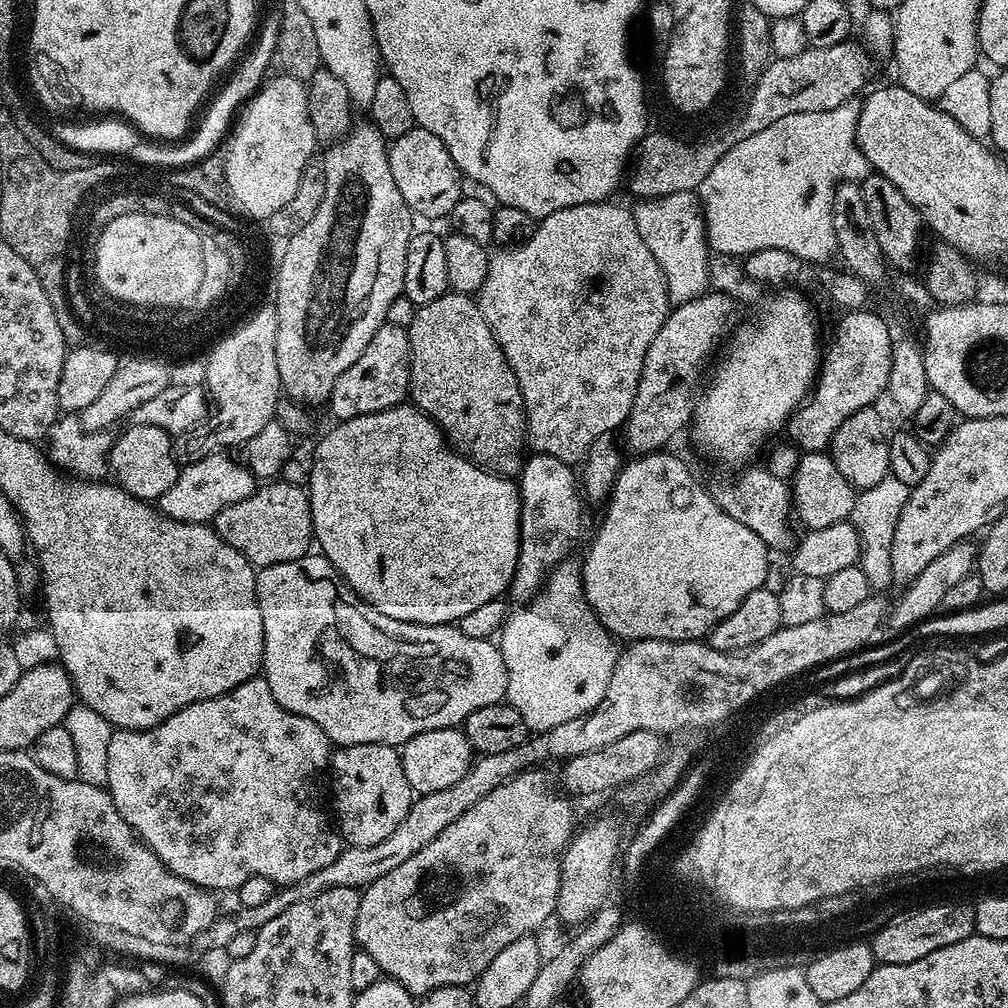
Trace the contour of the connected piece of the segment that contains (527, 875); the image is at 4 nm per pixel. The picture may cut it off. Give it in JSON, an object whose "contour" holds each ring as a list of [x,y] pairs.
{"contour":[[[544,770],[520,772],[518,775],[510,777],[502,786],[490,790],[490,794],[486,794],[486,798],[482,798],[480,802],[474,802],[474,806],[470,806],[470,810],[466,810],[466,814],[462,814],[462,818],[450,822],[450,826],[446,826],[446,830],[442,830],[442,834],[438,834],[438,838],[434,838],[434,842],[430,842],[425,848],[418,850],[418,854],[414,854],[414,858],[406,858],[406,862],[402,862],[402,866],[390,870],[390,874],[378,878],[378,882],[363,889],[360,893],[360,905],[356,919],[356,942],[359,951],[370,954],[370,958],[374,958],[374,962],[378,962],[381,973],[387,979],[396,980],[413,998],[419,998],[438,986],[471,985],[484,973],[486,966],[490,966],[490,962],[494,962],[494,958],[498,958],[500,951],[506,950],[506,946],[510,946],[510,942],[523,936],[539,933],[539,928],[548,919],[550,921],[553,919],[560,889],[561,857],[574,835],[574,827],[572,828],[573,801],[568,798],[560,800],[561,793],[557,792],[552,789],[552,784],[548,781]]]}

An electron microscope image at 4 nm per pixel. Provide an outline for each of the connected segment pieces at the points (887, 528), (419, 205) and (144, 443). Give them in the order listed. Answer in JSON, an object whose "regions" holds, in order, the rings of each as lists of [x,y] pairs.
{"regions":[[[[887,474],[882,481],[861,489],[855,498],[854,509],[851,510],[848,520],[855,526],[859,534],[860,559],[858,564],[866,574],[867,581],[870,582],[873,591],[886,592],[890,584],[893,585],[891,568],[893,536],[897,520],[901,516],[901,508],[908,501],[910,492],[909,485]]],[[[414,126],[402,138],[391,141],[388,149],[390,174],[394,174],[394,183],[398,186],[398,194],[406,202],[406,206],[417,217],[429,216],[436,220],[439,216],[451,217],[454,206],[460,201],[461,170],[450,158],[450,150],[430,130]]],[[[129,423],[121,436],[117,435],[112,443],[112,451],[108,453],[106,460],[113,472],[115,483],[124,491],[132,495],[136,500],[149,502],[159,501],[170,486],[178,478],[181,465],[178,463],[173,437],[164,428],[153,424]]]]}

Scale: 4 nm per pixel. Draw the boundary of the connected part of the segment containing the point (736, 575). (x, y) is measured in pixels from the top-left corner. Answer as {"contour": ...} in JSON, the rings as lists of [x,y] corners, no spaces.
{"contour":[[[668,450],[649,452],[639,458],[632,458],[632,461],[629,459],[617,474],[611,497],[604,509],[606,509],[604,521],[601,522],[600,529],[597,530],[596,537],[593,538],[592,545],[588,548],[588,557],[583,557],[582,575],[584,597],[590,602],[596,617],[604,623],[604,629],[612,633],[613,637],[625,636],[625,641],[628,642],[634,640],[700,640],[707,637],[712,627],[722,622],[722,618],[734,614],[734,610],[742,606],[746,594],[764,587],[764,579],[770,563],[770,550],[764,545],[762,538],[758,538],[754,530],[742,526],[742,522],[730,518],[730,514],[726,514],[726,510],[718,506],[711,491],[707,487],[704,489],[696,481],[695,474],[678,457],[671,456]]]}

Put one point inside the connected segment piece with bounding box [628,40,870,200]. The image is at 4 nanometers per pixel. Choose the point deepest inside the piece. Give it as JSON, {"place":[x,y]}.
{"place":[820,78]}

